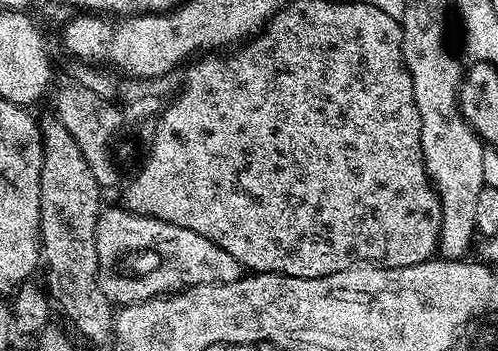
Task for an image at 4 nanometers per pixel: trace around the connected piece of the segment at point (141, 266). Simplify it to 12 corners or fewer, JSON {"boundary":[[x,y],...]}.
{"boundary":[[102,208],[99,287],[117,307],[243,275],[175,223]]}

